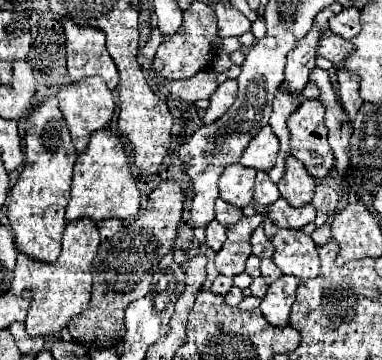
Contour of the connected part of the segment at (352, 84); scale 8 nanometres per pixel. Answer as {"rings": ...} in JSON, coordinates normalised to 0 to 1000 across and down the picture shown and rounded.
{"rings":[[[882,194],[882,222],[887,222],[887,272],[898,289],[898,306],[914,317],[919,333],[929,333],[940,294],[950,289],[950,278],[940,272],[940,217],[929,217],[929,206],[919,206],[919,194]]]}

